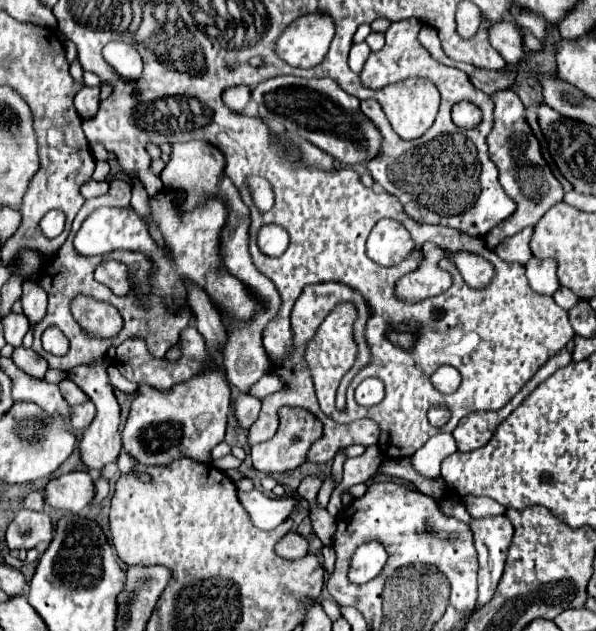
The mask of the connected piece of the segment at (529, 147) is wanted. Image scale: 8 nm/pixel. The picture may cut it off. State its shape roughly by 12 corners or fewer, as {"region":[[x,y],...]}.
{"region":[[514,91],[492,97],[488,155],[518,207],[494,249],[564,199]]}

